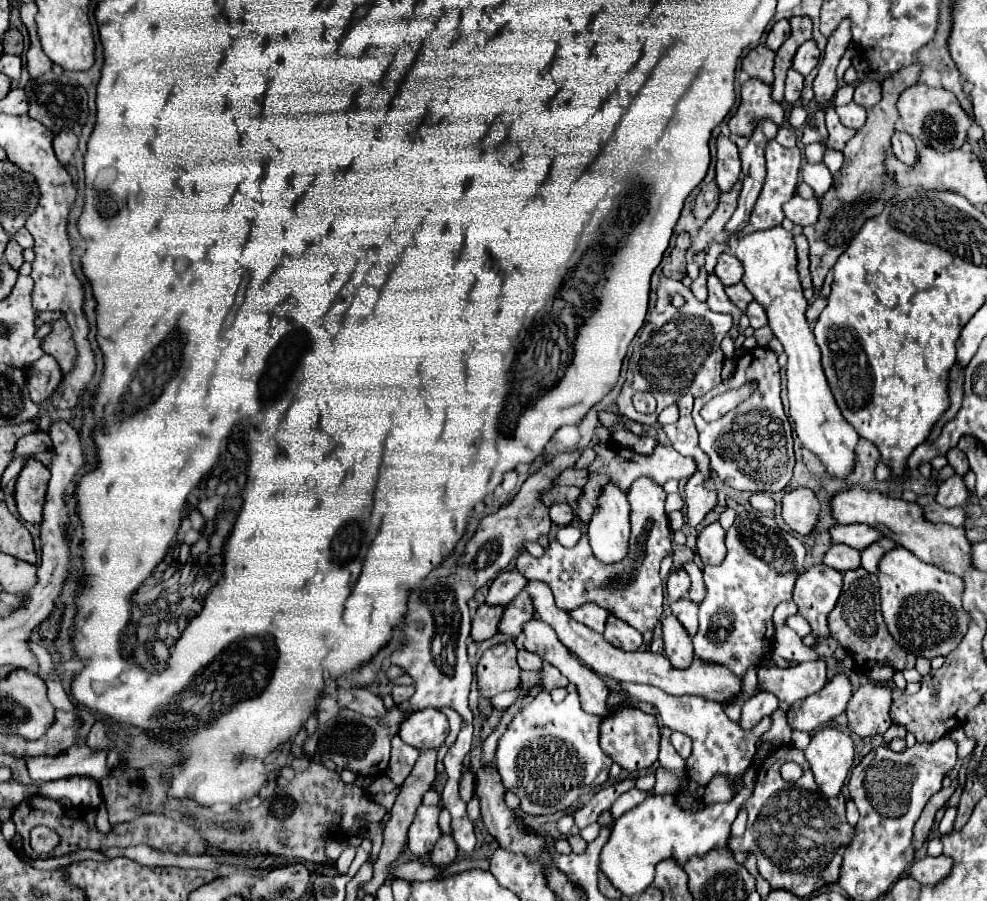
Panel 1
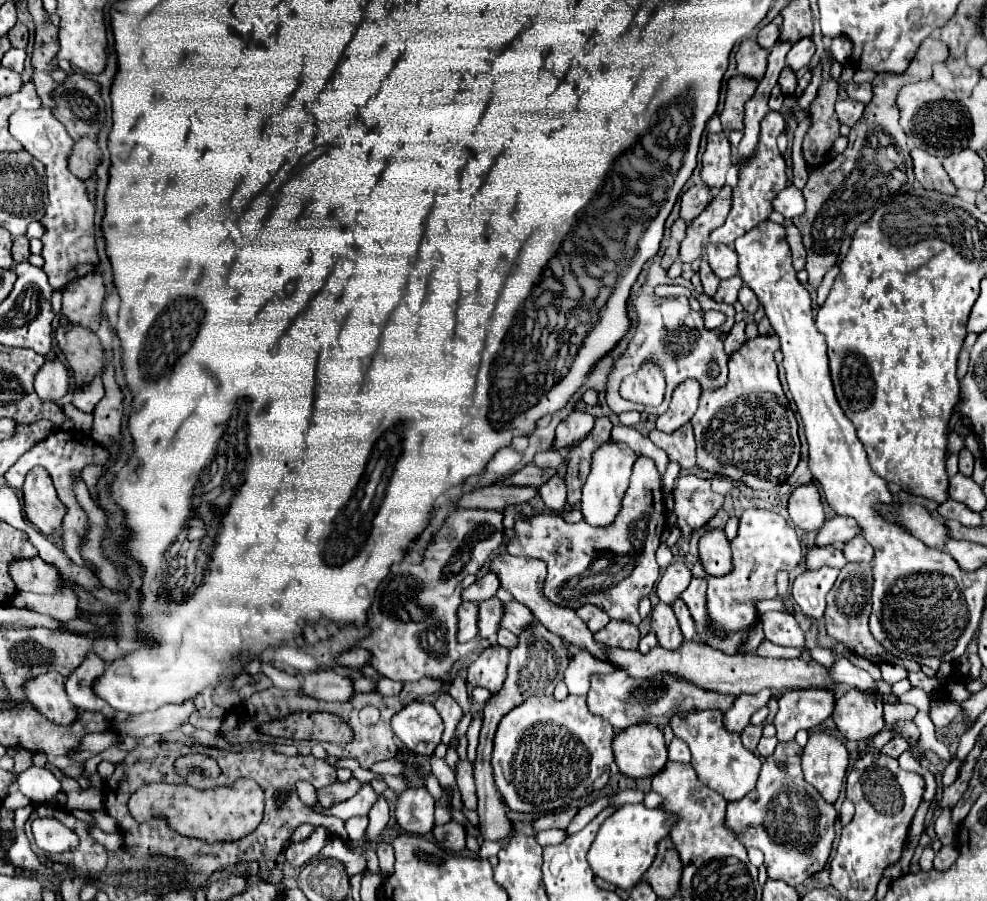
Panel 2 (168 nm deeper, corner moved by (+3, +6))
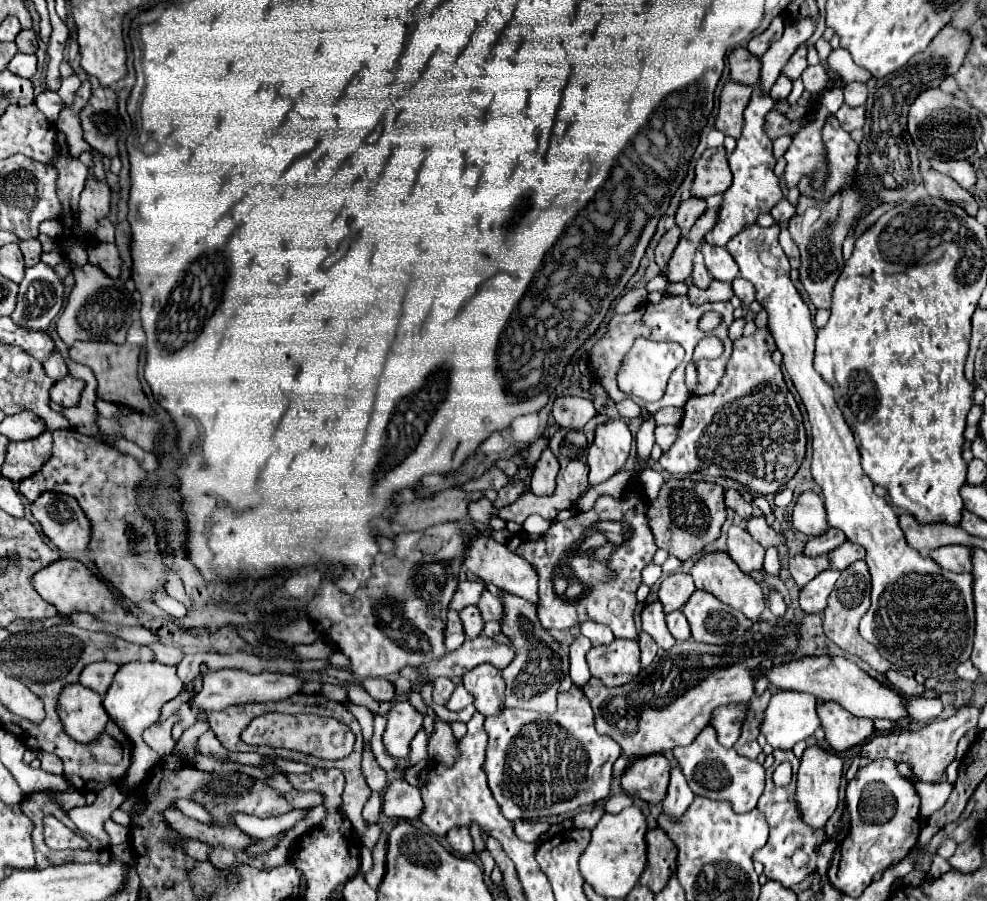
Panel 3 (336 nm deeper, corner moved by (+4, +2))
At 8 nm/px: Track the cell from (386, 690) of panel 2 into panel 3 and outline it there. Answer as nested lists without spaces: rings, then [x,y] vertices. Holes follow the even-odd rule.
[[[364,679],[362,685],[376,701],[392,701],[394,699],[394,685],[388,679]]]

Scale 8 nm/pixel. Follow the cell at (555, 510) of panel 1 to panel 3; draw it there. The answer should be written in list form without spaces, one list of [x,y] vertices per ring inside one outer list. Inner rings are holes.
[[[544,449],[540,459],[534,465],[530,491],[536,495],[552,495],[556,489],[556,477],[558,477],[558,459],[550,449]]]

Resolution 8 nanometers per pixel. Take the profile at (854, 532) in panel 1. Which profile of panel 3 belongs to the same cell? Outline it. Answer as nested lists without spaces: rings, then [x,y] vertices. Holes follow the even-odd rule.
[[[830,527],[830,529],[826,529],[822,535],[812,537],[812,539],[806,543],[804,553],[806,553],[808,557],[820,557],[820,555],[828,555],[828,553],[830,553],[830,551],[834,551],[836,547],[840,547],[844,541],[846,541],[844,533],[840,533],[840,529]]]

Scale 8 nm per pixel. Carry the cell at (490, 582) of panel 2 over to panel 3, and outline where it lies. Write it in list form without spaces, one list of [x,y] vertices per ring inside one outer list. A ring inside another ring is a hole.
[[[462,581],[452,597],[452,603],[450,603],[450,609],[454,611],[460,611],[468,605],[476,605],[478,599],[480,599],[480,593],[484,593],[486,585],[480,583],[480,581]]]

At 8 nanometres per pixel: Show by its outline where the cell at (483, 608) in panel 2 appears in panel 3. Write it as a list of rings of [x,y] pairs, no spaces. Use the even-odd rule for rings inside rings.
[[[470,605],[470,607],[464,607],[460,611],[460,619],[464,623],[464,631],[470,639],[476,639],[482,635],[482,627],[484,627],[484,621],[480,617],[480,609],[476,605]]]

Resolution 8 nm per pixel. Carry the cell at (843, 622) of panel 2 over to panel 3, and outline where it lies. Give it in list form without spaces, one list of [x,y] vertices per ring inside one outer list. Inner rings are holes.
[[[856,561],[848,569],[842,571],[840,579],[836,581],[836,589],[828,597],[828,607],[824,609],[824,633],[832,643],[836,643],[846,653],[852,653],[852,655],[860,657],[874,671],[886,673],[890,669],[888,661],[884,661],[884,657],[880,657],[880,653],[876,653],[876,649],[870,643],[866,643],[858,633],[858,621],[866,615],[868,607],[870,607],[870,573],[868,573],[868,565],[864,561]]]

